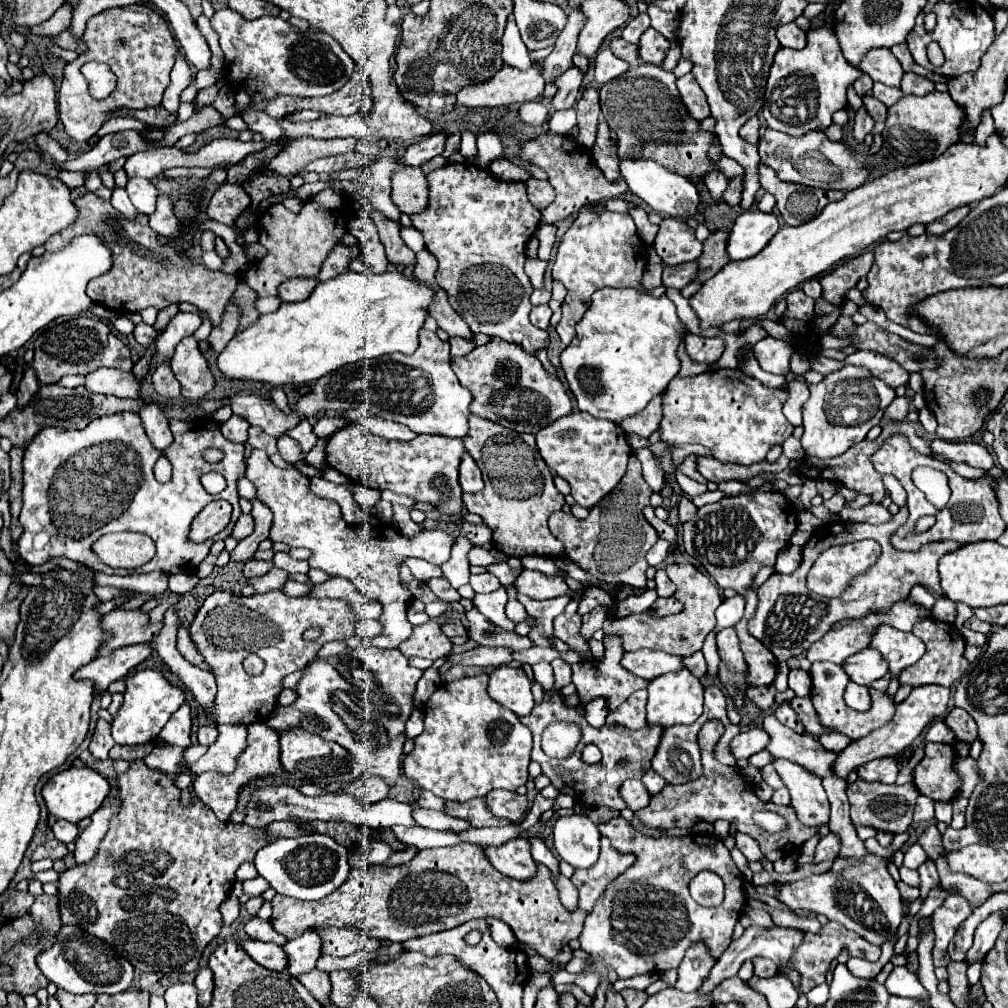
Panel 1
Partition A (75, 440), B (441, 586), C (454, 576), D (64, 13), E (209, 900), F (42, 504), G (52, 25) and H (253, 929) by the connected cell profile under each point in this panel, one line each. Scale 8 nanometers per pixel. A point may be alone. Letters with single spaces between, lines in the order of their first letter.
A F
B
C
D G
E
H

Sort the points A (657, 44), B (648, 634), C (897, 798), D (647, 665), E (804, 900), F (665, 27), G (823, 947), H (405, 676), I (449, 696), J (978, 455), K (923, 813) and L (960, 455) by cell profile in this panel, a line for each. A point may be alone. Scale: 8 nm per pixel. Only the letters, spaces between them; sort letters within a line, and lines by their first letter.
A
B
C
D
E
F
G
H
I
J L
K

